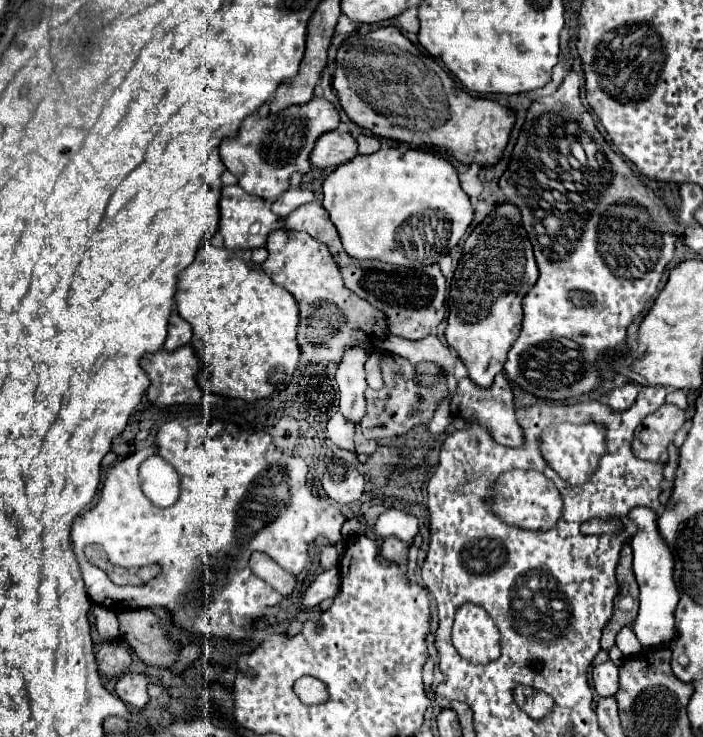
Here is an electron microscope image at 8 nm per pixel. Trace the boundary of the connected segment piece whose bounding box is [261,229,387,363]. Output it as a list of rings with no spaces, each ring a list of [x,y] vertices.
[[[279,229],[267,237],[265,249],[269,251],[269,257],[261,265],[263,271],[275,285],[283,285],[297,301],[297,343],[303,351],[305,361],[339,363],[339,359],[343,357],[343,347],[347,343],[373,345],[373,341],[379,343],[387,335],[387,319],[381,315],[381,311],[377,307],[371,307],[371,303],[357,297],[343,285],[341,273],[335,267],[327,245],[315,241],[307,233]]]

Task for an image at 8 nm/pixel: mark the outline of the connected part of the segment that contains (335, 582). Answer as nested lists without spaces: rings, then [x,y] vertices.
[[[329,569],[319,573],[313,583],[309,583],[309,587],[301,593],[299,603],[305,609],[313,609],[317,607],[323,599],[335,597],[339,591],[339,571],[337,569]]]

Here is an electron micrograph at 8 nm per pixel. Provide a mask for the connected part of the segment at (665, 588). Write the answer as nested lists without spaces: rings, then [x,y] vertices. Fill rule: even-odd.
[[[635,507],[629,517],[637,523],[637,533],[631,539],[633,547],[633,569],[639,583],[639,615],[633,623],[633,631],[639,639],[639,643],[645,649],[669,645],[675,637],[675,607],[679,601],[679,593],[673,581],[673,555],[667,547],[667,543],[661,539],[657,529],[657,513],[647,507]]]

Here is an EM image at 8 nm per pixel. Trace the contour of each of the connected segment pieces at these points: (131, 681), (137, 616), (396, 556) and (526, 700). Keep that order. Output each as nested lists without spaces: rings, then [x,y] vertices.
[[[123,673],[121,677],[117,677],[115,693],[127,705],[143,709],[147,705],[147,701],[149,701],[147,683],[149,683],[149,679],[145,675],[141,675],[141,673]]]
[[[147,609],[117,613],[121,637],[147,665],[171,669],[177,657],[177,645],[169,643],[159,617]]]
[[[387,537],[387,539],[383,541],[383,545],[381,545],[381,555],[383,555],[383,559],[387,559],[387,561],[391,561],[391,563],[397,563],[397,565],[405,563],[405,561],[403,561],[403,555],[407,555],[407,551],[409,551],[407,543],[403,543],[403,541],[397,539],[397,537]]]
[[[519,687],[519,691],[515,691],[515,701],[519,703],[519,709],[533,719],[543,719],[543,715],[547,715],[547,711],[553,707],[553,699],[549,695],[531,687]]]

